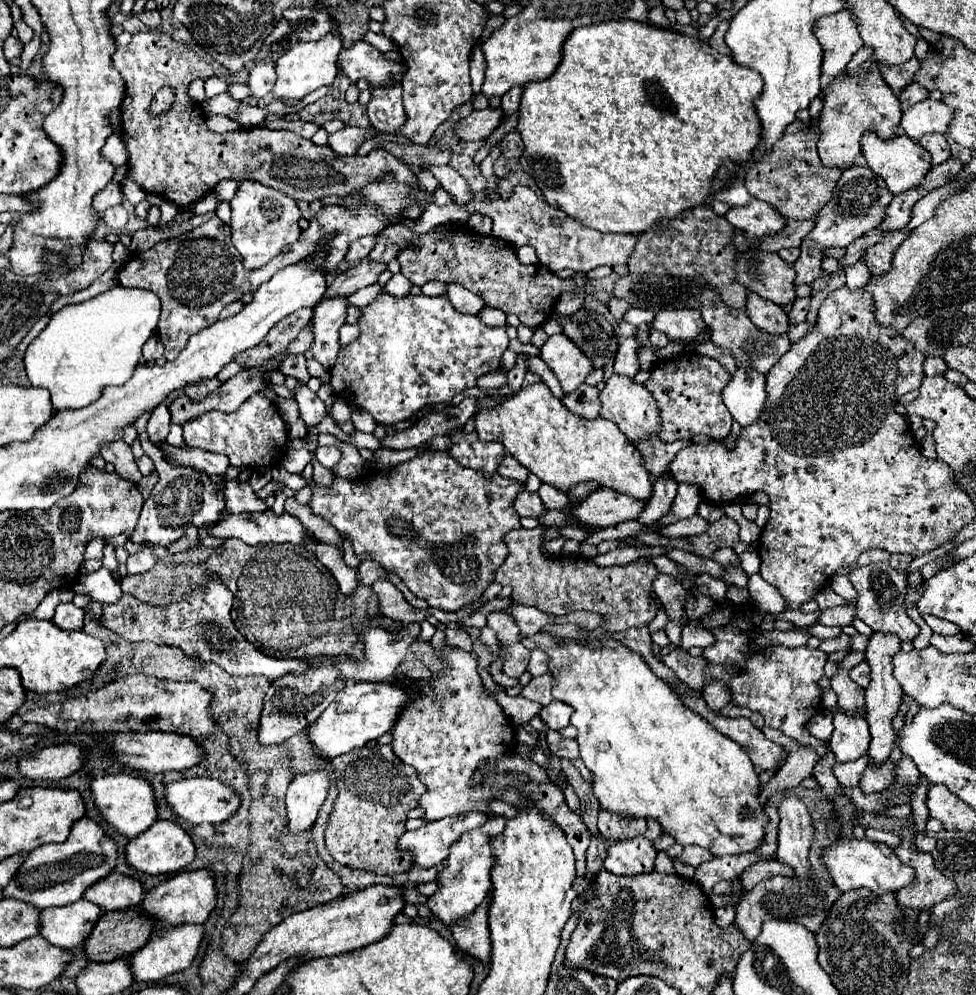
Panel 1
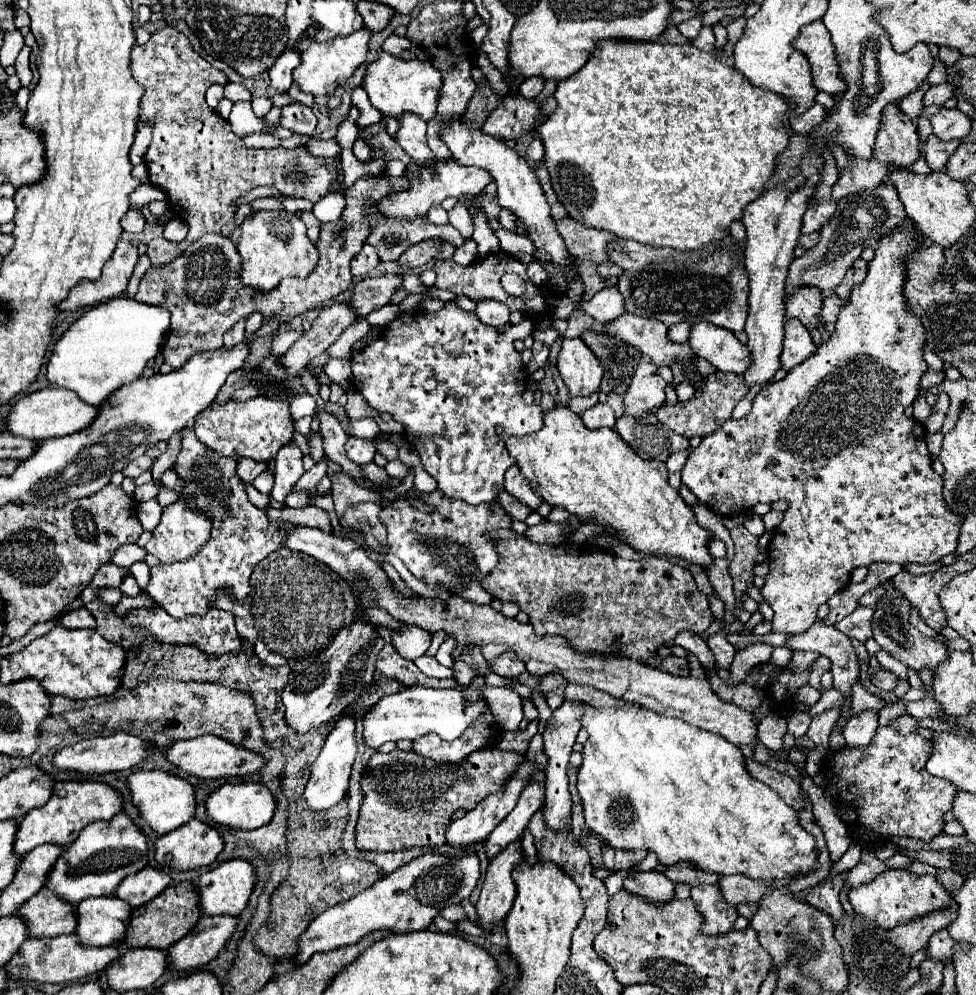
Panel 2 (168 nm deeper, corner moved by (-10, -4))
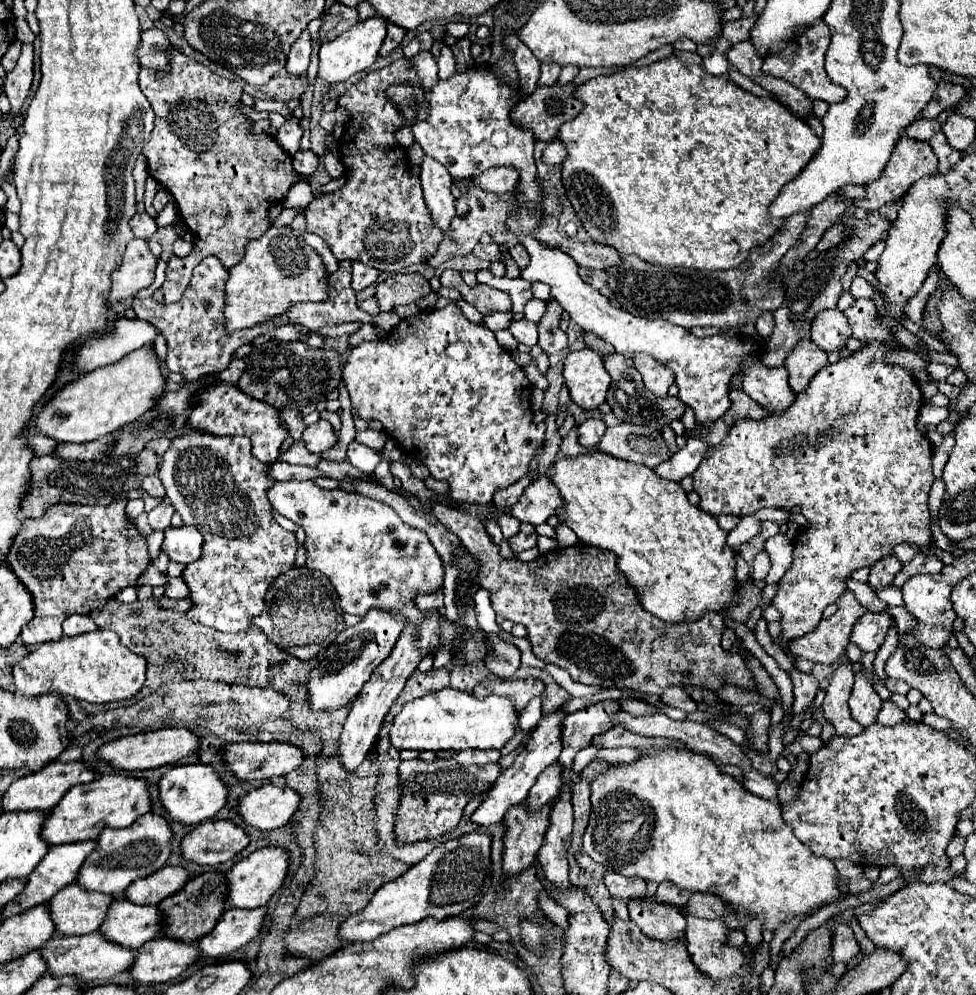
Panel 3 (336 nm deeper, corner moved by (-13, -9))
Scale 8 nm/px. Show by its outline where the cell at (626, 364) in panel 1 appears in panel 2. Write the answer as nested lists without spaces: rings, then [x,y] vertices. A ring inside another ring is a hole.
[[[677,323],[677,325],[669,327],[669,339],[677,341],[677,343],[687,341],[689,333],[691,333],[691,325],[689,323]]]

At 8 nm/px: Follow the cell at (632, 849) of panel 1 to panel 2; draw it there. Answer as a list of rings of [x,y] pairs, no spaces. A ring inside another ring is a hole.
[[[657,871],[631,873],[625,879],[623,889],[631,895],[639,895],[647,901],[653,901],[655,905],[663,905],[665,901],[675,897],[675,885],[671,885],[671,881],[663,873],[657,873]]]

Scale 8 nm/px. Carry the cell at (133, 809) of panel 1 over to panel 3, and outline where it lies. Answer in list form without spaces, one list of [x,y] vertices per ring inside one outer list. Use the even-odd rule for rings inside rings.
[[[182,764],[182,766],[172,766],[158,782],[160,790],[160,802],[170,814],[172,820],[180,822],[182,826],[190,824],[200,824],[210,820],[226,802],[228,790],[224,782],[212,772],[210,766],[204,764]]]

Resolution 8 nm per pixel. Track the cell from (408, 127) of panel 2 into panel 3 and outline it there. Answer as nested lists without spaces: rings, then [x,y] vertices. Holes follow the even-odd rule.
[[[428,154],[422,156],[420,170],[422,170],[420,180],[422,180],[426,206],[434,218],[434,222],[438,222],[438,226],[442,228],[442,232],[448,232],[448,226],[456,214],[454,198],[450,194],[452,178],[450,178],[448,170],[436,158],[432,158]]]

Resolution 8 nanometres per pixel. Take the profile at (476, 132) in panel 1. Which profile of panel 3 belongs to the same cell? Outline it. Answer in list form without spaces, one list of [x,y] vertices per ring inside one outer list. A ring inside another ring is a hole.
[[[572,84],[536,88],[530,96],[518,100],[512,106],[510,120],[514,122],[514,126],[532,132],[534,140],[550,142],[556,138],[558,126],[572,120],[582,110],[582,102],[576,100],[574,106],[572,92]]]

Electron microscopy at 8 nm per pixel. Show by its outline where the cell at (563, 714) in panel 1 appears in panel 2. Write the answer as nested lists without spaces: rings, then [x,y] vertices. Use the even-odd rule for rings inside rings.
[[[565,701],[557,711],[553,711],[553,715],[547,719],[545,723],[545,731],[543,731],[543,751],[547,755],[547,767],[545,767],[545,805],[543,805],[543,819],[545,825],[549,829],[555,831],[563,831],[571,827],[571,795],[569,795],[569,783],[567,783],[567,765],[569,765],[569,755],[573,751],[575,745],[575,737],[581,729],[581,717],[583,717],[583,703],[575,703],[575,701]]]

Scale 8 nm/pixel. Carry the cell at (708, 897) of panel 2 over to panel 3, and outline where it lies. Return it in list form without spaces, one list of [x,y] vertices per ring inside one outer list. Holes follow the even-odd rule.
[[[682,914],[686,918],[686,938],[688,938],[688,952],[694,960],[694,964],[710,974],[712,978],[726,978],[732,974],[748,974],[748,966],[746,960],[742,956],[742,952],[734,946],[728,944],[728,926],[722,918],[714,918],[714,920],[706,920],[706,918],[698,918],[694,914]]]

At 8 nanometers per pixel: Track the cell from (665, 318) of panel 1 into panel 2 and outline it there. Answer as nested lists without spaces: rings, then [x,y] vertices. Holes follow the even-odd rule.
[[[697,323],[689,335],[691,349],[713,363],[719,371],[731,371],[739,377],[745,375],[747,365],[751,365],[751,351],[735,339],[727,329],[709,323]]]

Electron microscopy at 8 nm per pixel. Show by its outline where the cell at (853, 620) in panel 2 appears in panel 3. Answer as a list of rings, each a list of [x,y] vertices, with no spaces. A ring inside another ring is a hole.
[[[866,612],[852,628],[850,642],[854,642],[864,652],[876,652],[886,636],[886,630],[894,624],[892,616],[888,614],[872,614]]]

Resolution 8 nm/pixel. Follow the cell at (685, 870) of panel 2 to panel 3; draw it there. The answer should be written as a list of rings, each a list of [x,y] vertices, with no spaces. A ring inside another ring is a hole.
[[[662,882],[658,886],[658,892],[654,896],[654,900],[658,902],[666,902],[666,904],[676,904],[676,906],[684,906],[688,902],[688,898],[692,896],[692,892],[688,890],[680,890],[678,886],[672,886],[670,882]]]

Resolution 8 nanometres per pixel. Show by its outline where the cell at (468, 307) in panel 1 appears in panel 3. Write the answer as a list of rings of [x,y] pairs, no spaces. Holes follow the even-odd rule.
[[[512,320],[510,322],[510,332],[514,334],[514,338],[520,342],[520,344],[526,344],[526,346],[534,346],[538,342],[538,326],[530,320]]]

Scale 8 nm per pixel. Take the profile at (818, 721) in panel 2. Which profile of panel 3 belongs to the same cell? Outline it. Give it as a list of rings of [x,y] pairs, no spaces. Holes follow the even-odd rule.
[[[842,662],[830,680],[830,686],[826,690],[826,698],[822,704],[824,718],[836,728],[840,736],[854,736],[862,730],[862,726],[858,726],[852,720],[850,710],[848,710],[848,698],[850,698],[852,684],[854,684],[852,664]]]

